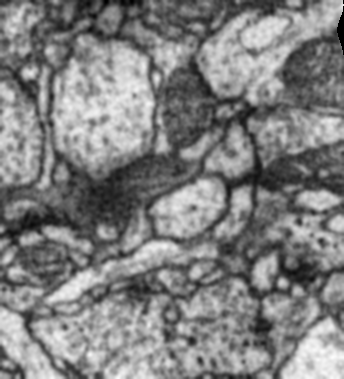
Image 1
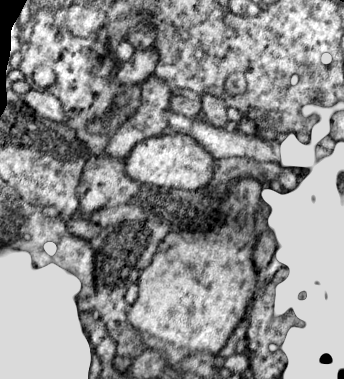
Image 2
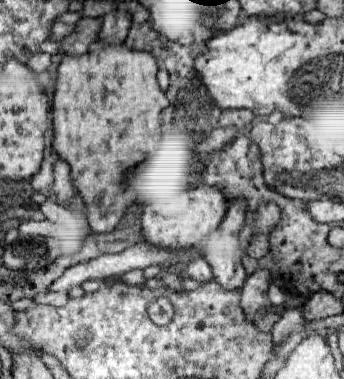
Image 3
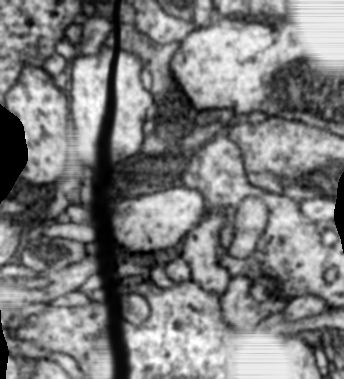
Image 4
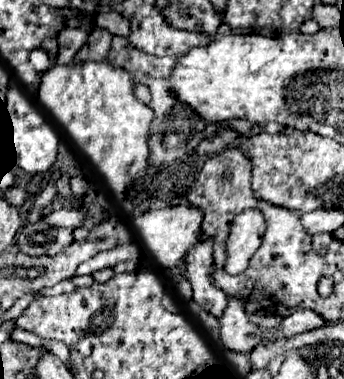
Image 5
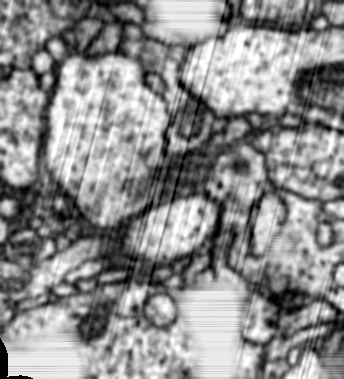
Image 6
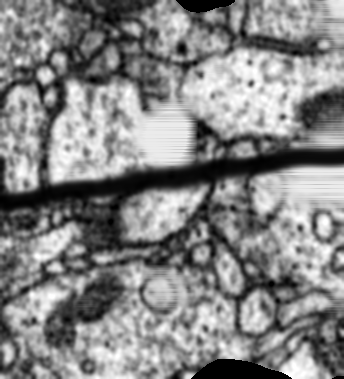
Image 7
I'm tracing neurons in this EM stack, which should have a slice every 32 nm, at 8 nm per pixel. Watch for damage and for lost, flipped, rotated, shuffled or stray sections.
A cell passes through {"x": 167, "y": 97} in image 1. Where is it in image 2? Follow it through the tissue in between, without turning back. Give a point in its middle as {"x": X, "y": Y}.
{"x": 120, "y": 254}

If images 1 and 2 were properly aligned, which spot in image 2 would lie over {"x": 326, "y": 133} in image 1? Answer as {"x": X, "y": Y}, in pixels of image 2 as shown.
{"x": 10, "y": 161}

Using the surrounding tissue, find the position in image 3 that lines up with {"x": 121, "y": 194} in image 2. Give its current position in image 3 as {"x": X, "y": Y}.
{"x": 216, "y": 164}

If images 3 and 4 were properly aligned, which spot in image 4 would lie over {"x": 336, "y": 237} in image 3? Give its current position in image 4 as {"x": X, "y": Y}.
{"x": 326, "y": 236}

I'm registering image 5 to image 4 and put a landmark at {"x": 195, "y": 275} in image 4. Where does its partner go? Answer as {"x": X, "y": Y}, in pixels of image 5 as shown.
{"x": 195, "y": 292}

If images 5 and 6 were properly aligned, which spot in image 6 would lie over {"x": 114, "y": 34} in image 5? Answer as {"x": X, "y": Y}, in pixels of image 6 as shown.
{"x": 129, "y": 23}

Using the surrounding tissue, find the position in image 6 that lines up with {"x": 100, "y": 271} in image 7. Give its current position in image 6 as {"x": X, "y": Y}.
{"x": 103, "y": 290}

